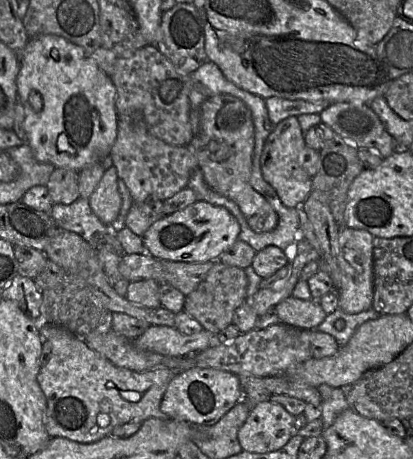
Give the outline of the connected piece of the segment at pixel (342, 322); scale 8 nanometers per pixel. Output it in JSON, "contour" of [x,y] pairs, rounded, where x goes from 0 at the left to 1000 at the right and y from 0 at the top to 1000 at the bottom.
{"contour":[[[903,671],[867,684],[840,684],[823,673],[814,673],[789,688],[785,699],[768,710],[765,719],[799,728],[811,736],[821,756],[831,756],[879,704],[923,688]]]}

